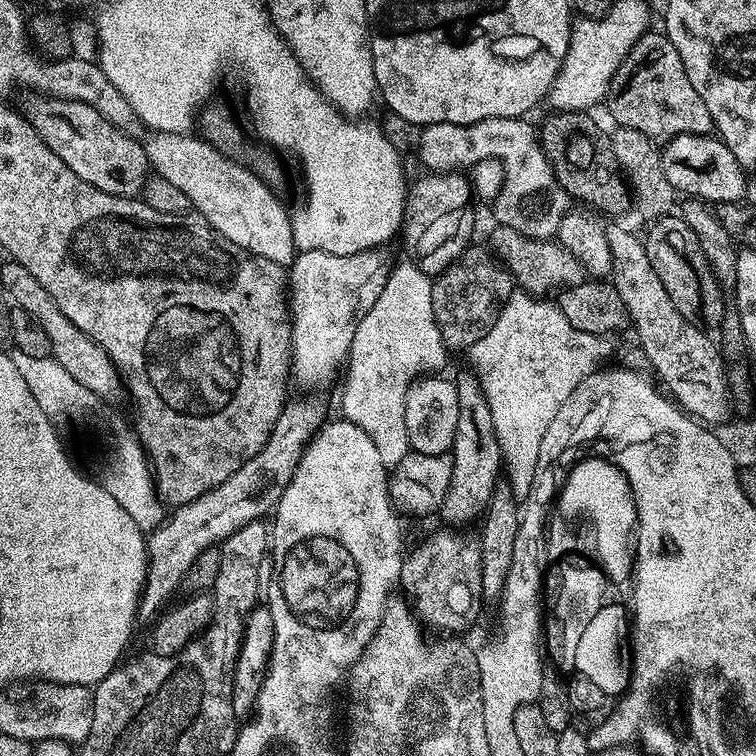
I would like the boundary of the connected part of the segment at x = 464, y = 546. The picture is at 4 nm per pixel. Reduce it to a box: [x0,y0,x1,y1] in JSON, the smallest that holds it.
[399,530,486,634]

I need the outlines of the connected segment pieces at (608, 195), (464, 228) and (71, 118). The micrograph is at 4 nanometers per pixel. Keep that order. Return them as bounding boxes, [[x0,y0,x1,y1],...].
[[538,111,630,216],[402,170,472,274],[22,94,150,197]]

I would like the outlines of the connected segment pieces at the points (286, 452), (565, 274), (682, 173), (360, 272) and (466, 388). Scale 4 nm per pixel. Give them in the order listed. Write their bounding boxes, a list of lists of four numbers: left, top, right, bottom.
[[136,395,326,625],[491,226,586,298],[660,134,748,204],[287,250,390,390],[438,370,502,526]]

